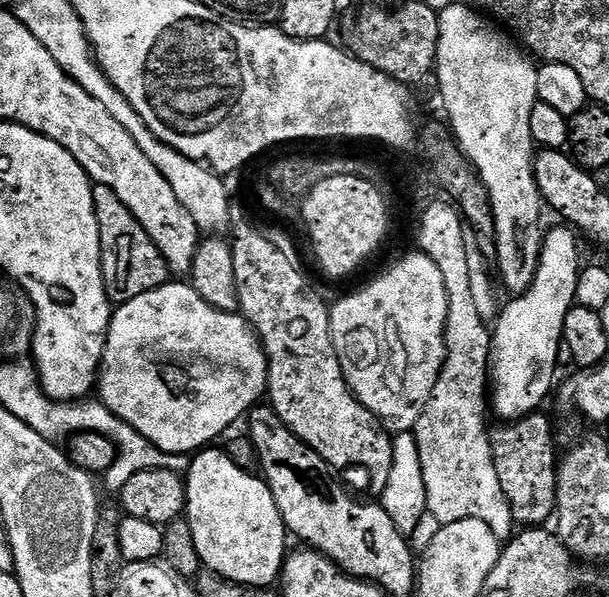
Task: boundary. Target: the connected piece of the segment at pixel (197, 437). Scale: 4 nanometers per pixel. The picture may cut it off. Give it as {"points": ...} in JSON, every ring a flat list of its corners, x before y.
{"points":[[170,280,165,286,154,288,154,292,134,296,134,300,121,302,115,307,112,323,108,326,104,358,100,362,98,371,98,394,100,390,98,398,114,416,120,417,130,428,140,432,146,440,152,442,162,453,175,456,188,453,188,455,191,455,193,452,199,452,209,444,215,443,212,441,219,434,226,433,240,417,241,421,265,397,267,389,268,357,264,354,259,334,248,325,248,322,239,313,219,310,210,304,206,304,206,300,202,300,202,296,198,296,198,292,187,281]]}

